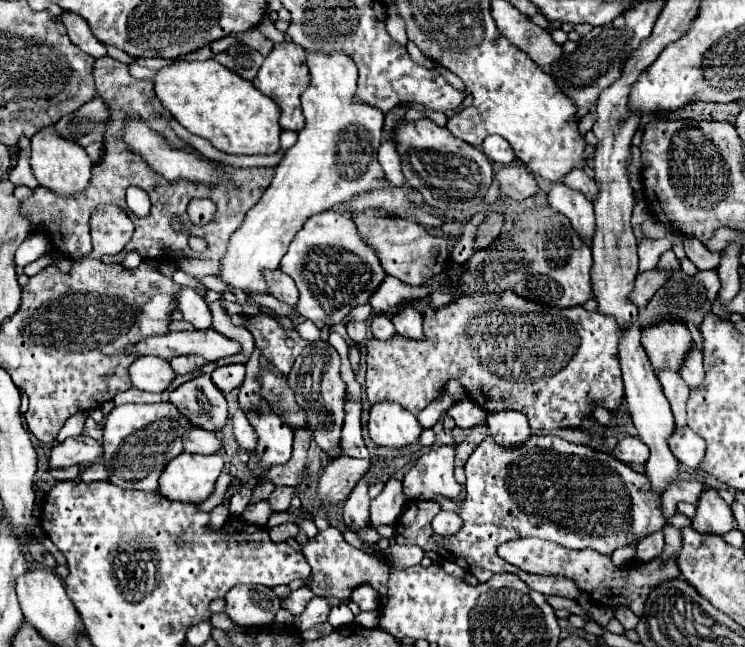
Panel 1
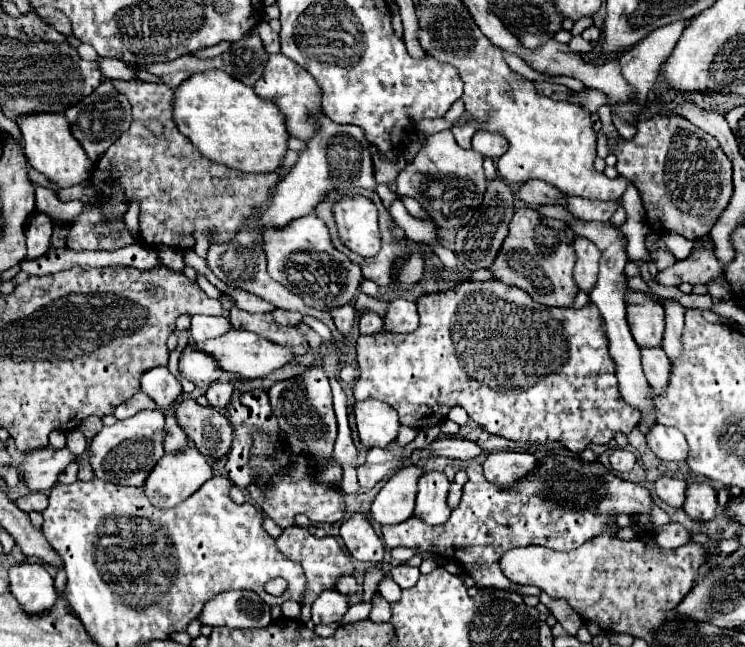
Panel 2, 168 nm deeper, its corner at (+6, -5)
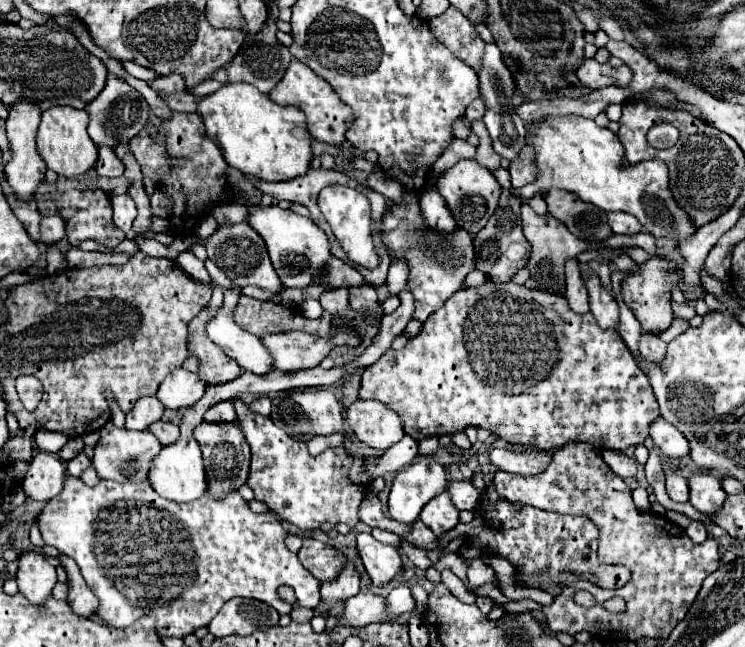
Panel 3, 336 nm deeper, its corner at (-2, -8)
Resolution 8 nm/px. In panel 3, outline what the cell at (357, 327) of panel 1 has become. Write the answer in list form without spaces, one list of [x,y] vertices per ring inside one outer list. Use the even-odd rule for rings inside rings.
[[[331,289],[331,291],[325,291],[321,295],[321,305],[325,311],[329,311],[331,315],[335,317],[343,317],[349,309],[349,303],[347,303],[347,289]]]

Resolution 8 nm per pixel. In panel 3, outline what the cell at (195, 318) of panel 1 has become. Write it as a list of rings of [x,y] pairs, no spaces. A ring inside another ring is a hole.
[[[233,285],[231,289],[225,289],[223,315],[217,315],[215,319],[211,319],[211,323],[207,325],[207,335],[231,359],[235,359],[243,371],[249,371],[255,375],[267,375],[275,369],[271,353],[267,351],[267,347],[263,345],[263,341],[259,337],[241,329],[233,321],[231,313],[233,313],[239,297],[241,297],[239,287]]]

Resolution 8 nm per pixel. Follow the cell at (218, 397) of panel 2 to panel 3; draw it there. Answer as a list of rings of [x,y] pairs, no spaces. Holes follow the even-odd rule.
[[[221,401],[217,405],[213,405],[205,417],[203,417],[207,423],[233,423],[235,421],[235,409],[233,409],[233,403],[231,401]]]

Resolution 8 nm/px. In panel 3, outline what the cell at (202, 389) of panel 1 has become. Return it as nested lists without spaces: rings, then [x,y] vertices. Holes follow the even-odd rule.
[[[201,423],[195,427],[195,439],[203,453],[205,475],[207,475],[207,493],[213,499],[223,499],[227,493],[237,491],[249,477],[249,445],[235,423]]]

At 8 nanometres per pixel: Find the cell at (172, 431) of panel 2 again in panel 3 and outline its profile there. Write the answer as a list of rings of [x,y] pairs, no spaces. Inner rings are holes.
[[[155,421],[153,425],[149,425],[149,429],[161,441],[161,445],[171,445],[179,437],[179,427],[171,421]]]

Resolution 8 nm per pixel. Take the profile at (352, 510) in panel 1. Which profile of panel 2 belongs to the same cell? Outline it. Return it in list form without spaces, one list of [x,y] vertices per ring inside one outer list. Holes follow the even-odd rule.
[[[355,512],[347,522],[341,524],[339,536],[343,538],[353,558],[361,562],[381,562],[385,556],[381,538],[375,534],[375,530],[361,512]]]

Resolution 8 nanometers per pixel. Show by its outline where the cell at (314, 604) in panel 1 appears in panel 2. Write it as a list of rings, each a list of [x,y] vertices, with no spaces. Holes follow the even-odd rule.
[[[325,590],[311,606],[311,620],[313,624],[331,624],[341,618],[341,614],[349,608],[349,598],[337,594],[337,590]]]

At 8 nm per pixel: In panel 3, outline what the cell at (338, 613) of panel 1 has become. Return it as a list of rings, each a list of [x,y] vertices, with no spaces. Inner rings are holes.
[[[401,585],[401,587],[391,589],[391,593],[389,593],[389,597],[387,597],[387,605],[389,605],[389,613],[412,611],[415,603],[409,587],[407,587],[407,585]]]

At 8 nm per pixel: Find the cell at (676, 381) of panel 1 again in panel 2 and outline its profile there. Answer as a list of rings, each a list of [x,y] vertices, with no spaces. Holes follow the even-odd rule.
[[[641,348],[641,362],[647,382],[651,384],[655,394],[663,394],[669,386],[669,374],[671,374],[671,362],[669,358],[665,358],[663,348],[657,350]]]

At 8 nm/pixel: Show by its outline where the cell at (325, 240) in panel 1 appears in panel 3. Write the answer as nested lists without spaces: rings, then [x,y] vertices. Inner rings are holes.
[[[247,205],[247,223],[263,237],[271,263],[285,287],[307,287],[313,279],[317,279],[323,273],[325,259],[331,257],[327,235],[307,217],[301,217],[297,213],[291,213],[289,209],[283,211],[277,205],[259,207],[259,205]]]

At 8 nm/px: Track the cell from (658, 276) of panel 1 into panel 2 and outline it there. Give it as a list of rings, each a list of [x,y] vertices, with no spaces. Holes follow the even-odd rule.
[[[713,246],[693,252],[689,258],[679,260],[671,268],[657,272],[657,276],[653,276],[653,280],[663,286],[679,286],[681,282],[705,284],[705,282],[709,282],[709,278],[717,278],[723,272],[723,268],[717,262],[711,248]]]

